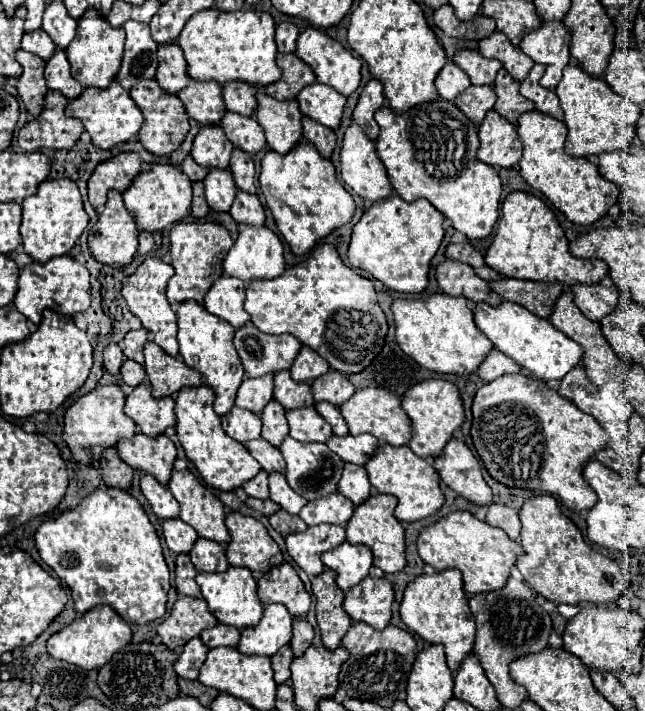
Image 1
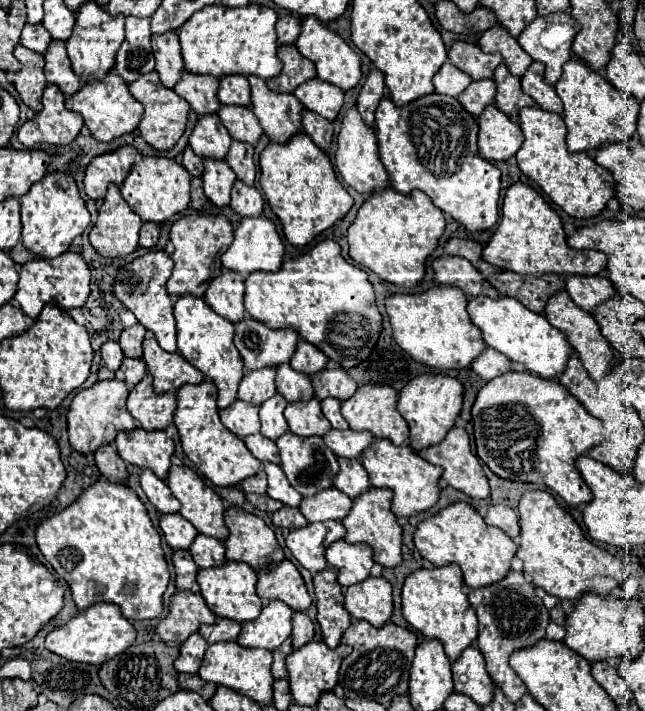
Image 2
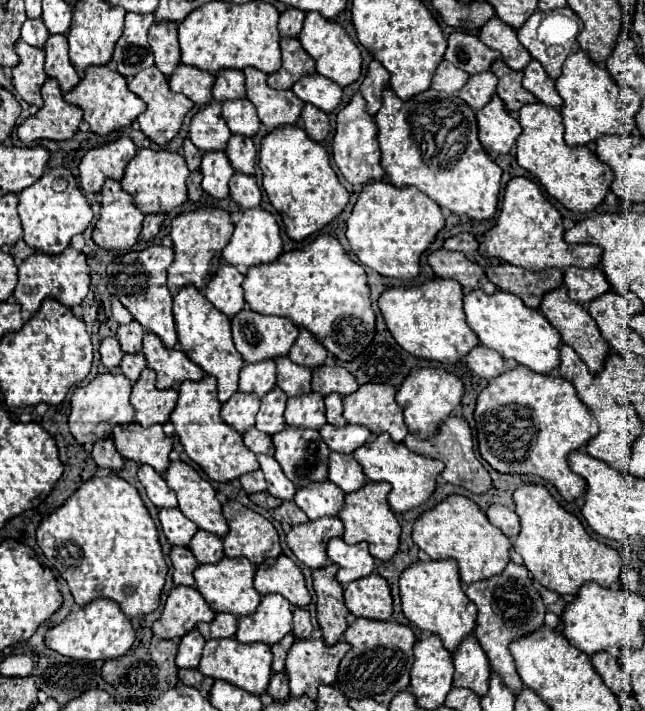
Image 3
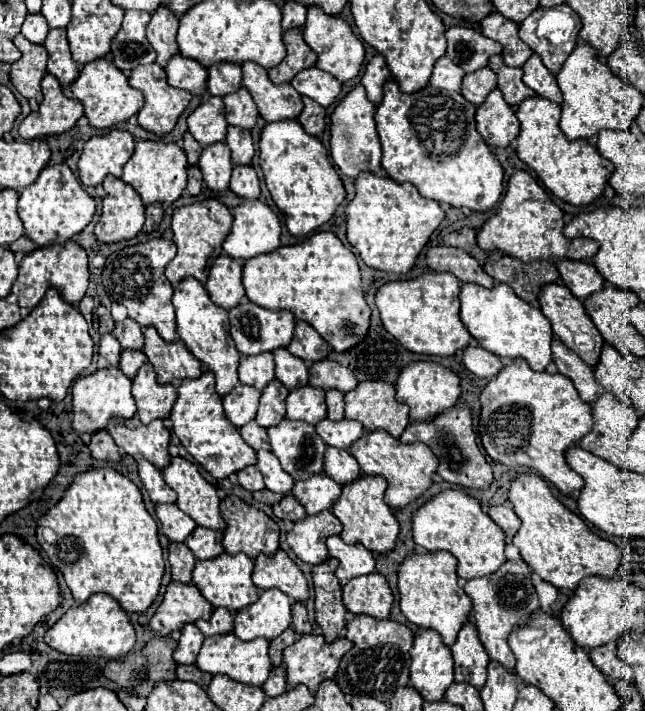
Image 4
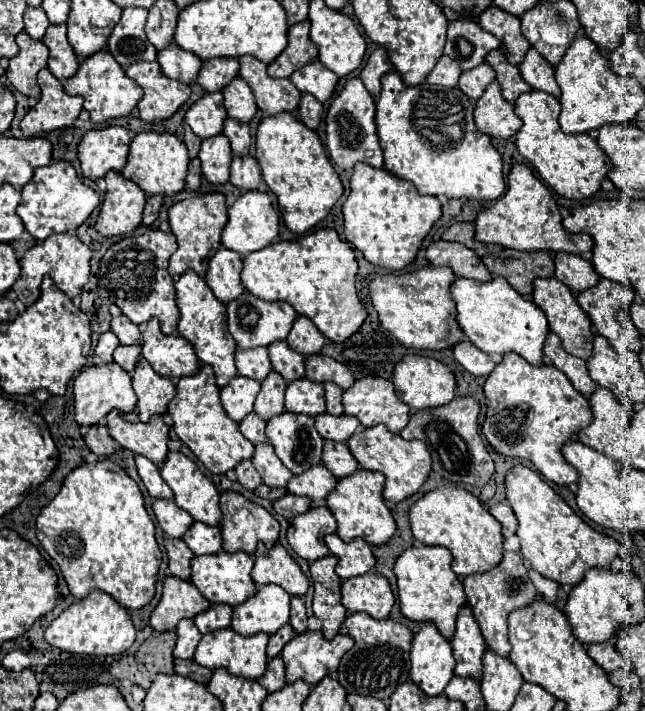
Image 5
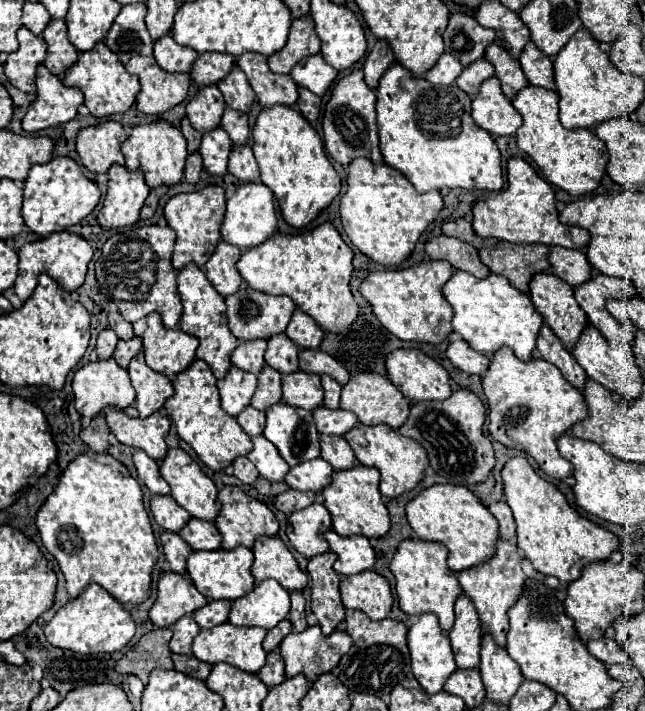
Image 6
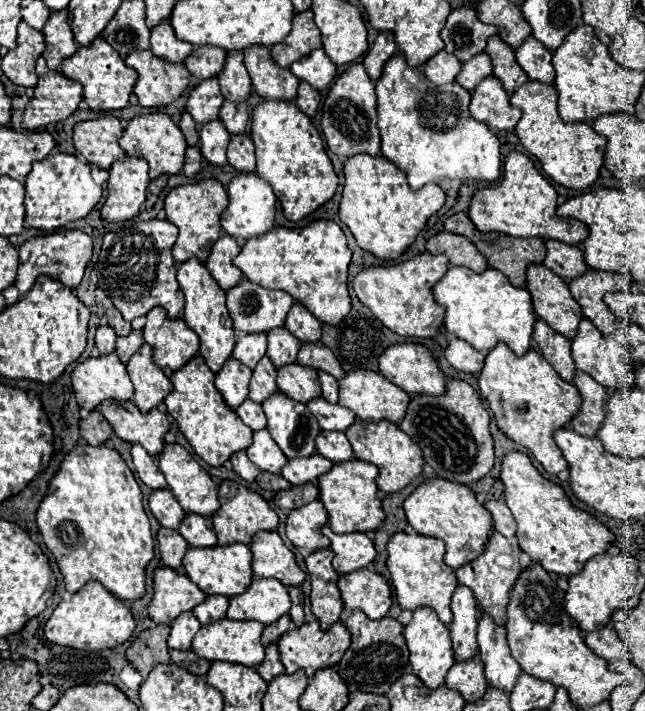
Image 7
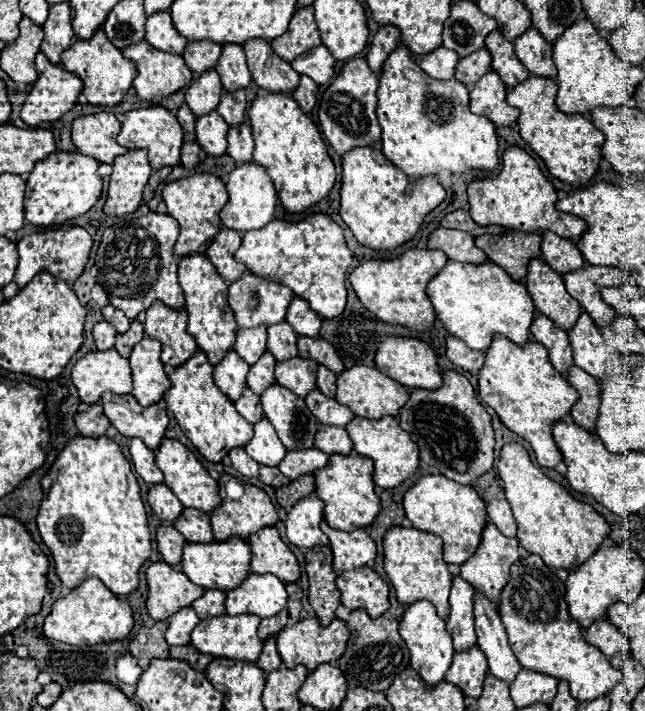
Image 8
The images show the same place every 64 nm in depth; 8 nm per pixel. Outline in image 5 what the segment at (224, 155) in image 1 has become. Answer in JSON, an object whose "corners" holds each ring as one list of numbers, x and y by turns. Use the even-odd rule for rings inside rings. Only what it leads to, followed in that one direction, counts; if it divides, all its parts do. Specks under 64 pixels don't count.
{"corners":[[206,92,198,102,190,106,184,120,192,128,192,132,202,140,222,134,222,126,226,120,222,92]]}

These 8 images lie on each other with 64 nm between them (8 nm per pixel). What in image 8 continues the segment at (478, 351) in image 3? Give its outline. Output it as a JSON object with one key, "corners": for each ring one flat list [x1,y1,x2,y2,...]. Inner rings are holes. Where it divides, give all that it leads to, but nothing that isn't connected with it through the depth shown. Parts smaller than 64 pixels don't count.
{"corners":[[450,336,446,342,446,358,466,372,478,372,484,366,484,352,468,348,456,336]]}

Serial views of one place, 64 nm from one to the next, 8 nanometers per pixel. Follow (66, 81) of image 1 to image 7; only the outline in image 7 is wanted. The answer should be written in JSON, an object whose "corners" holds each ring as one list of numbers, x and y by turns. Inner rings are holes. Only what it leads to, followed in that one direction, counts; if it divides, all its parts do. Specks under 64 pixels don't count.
{"corners":[[68,10,52,12,46,26,42,28,42,34,46,38,46,50,44,50,46,66,50,70,58,70,62,60,66,60,68,56,74,56,74,52,78,50,78,44,74,42,70,24,68,24]]}

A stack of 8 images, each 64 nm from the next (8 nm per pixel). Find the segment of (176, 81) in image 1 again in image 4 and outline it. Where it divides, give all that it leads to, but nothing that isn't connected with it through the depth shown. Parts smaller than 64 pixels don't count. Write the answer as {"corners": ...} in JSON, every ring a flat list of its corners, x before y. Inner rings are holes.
{"corners":[[160,6,148,24,148,42,152,44,156,56,156,64,166,68,168,60,178,54,176,44,176,32,178,32,178,18,164,6]]}

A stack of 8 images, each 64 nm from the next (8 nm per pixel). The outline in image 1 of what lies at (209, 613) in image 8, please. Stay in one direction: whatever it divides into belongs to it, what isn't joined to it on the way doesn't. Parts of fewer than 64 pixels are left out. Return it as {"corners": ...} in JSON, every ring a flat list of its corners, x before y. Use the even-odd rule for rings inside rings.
{"corners":[[218,624,214,628,208,628,200,634,200,640,212,650,212,648,218,648,218,646,228,646,228,648,234,648,240,640,240,630,236,628,228,628,224,624]]}

